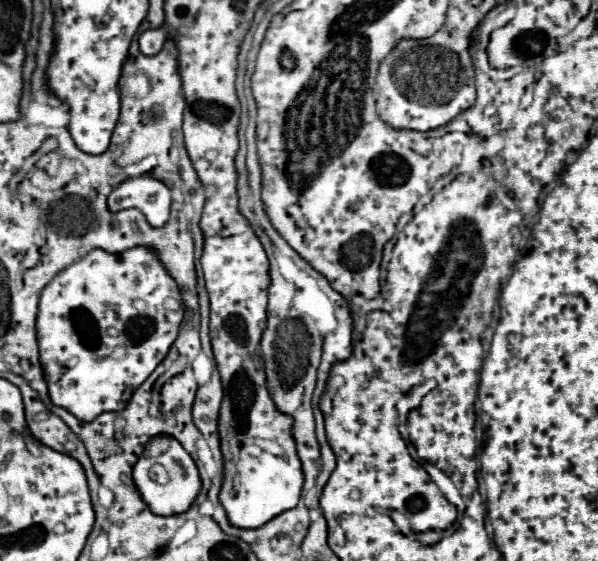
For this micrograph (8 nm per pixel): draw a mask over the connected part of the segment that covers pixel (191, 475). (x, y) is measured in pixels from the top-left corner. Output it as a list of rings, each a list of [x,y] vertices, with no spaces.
[[[173,436],[169,440],[175,442],[175,448],[167,448],[163,452],[157,450],[157,462],[153,464],[136,463],[132,474],[143,502],[149,506],[151,512],[161,514],[161,516],[171,516],[171,514],[189,510],[191,504],[195,502],[195,496],[201,490],[201,478],[199,478],[193,458]]]

